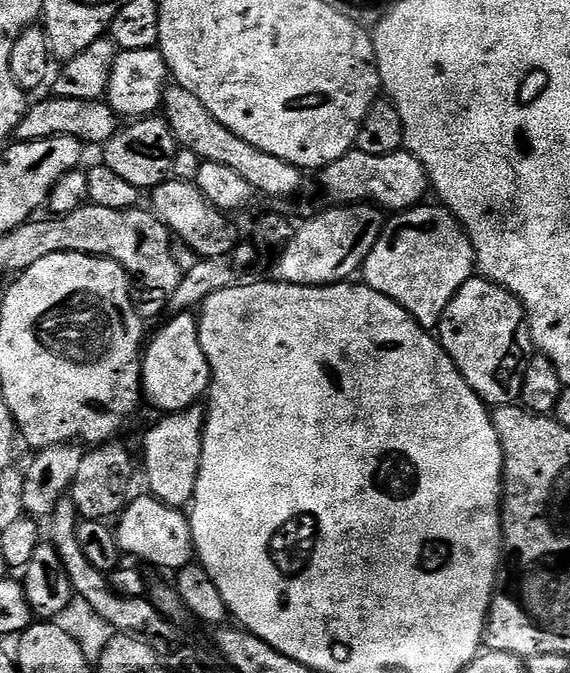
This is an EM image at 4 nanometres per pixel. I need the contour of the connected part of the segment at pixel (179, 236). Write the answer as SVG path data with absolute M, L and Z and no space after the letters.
M169 178L158 187L151 189L150 196L152 196L151 211L156 213L156 217L167 226L168 231L179 243L181 240L182 243L189 244L194 251L201 252L199 255L204 258L214 259L233 255L238 243L235 226L228 221L231 219L225 213L216 208L200 206L196 212L198 193L195 183Z

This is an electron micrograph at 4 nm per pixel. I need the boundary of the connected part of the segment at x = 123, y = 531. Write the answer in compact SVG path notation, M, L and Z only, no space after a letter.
M151 494L129 499L118 516L120 525L114 531L120 551L125 557L145 560L156 568L179 570L193 563L192 522L181 509L171 508Z

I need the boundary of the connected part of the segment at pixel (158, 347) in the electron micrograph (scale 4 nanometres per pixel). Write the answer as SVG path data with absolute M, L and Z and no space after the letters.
M189 311L175 313L154 336L149 339L141 359L141 393L145 403L152 404L159 413L168 415L193 407L203 393L211 387L209 360L202 350L200 326L197 317Z

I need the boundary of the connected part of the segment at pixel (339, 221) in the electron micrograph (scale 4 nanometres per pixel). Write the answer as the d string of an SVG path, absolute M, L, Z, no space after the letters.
M359 204L354 207L332 206L332 209L320 212L313 220L297 227L292 233L291 240L283 245L280 257L276 260L275 279L282 284L305 284L315 288L321 284L342 284L353 279L352 276L361 271L364 257L370 254L374 242L384 227L385 217L371 205Z

